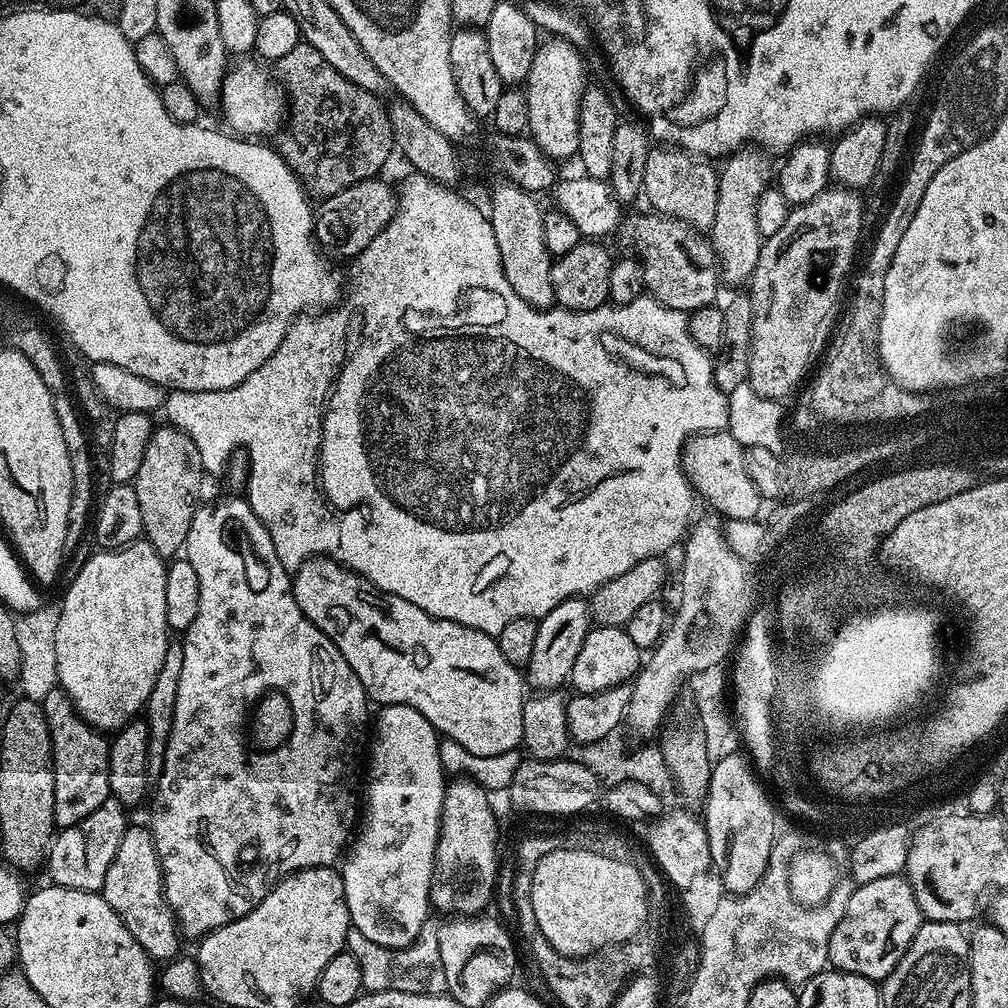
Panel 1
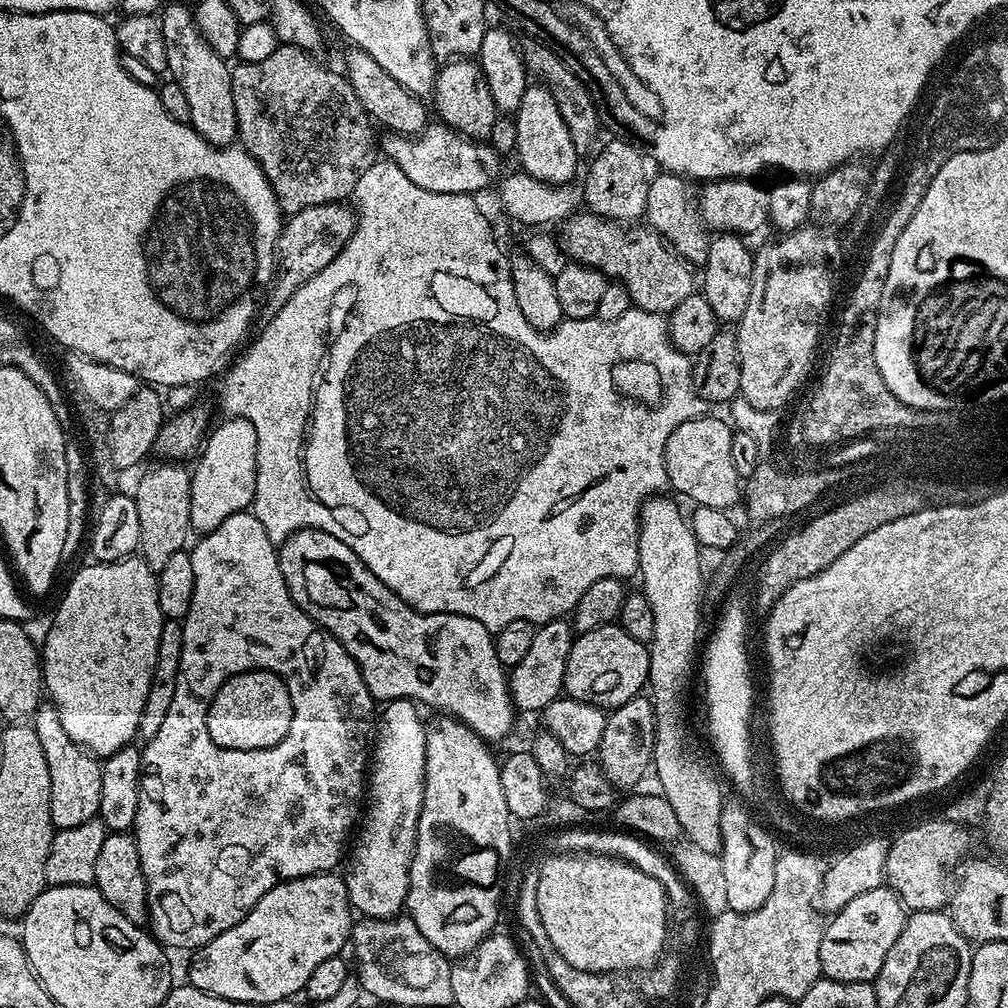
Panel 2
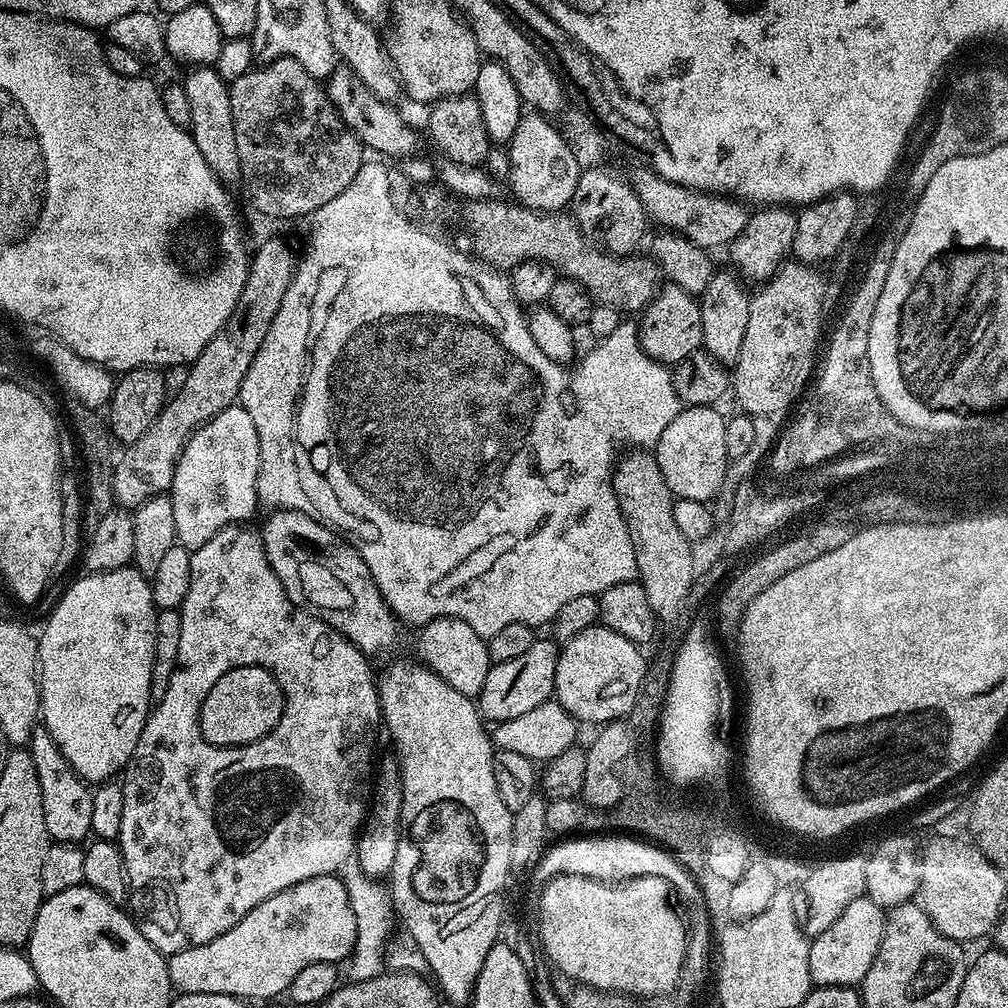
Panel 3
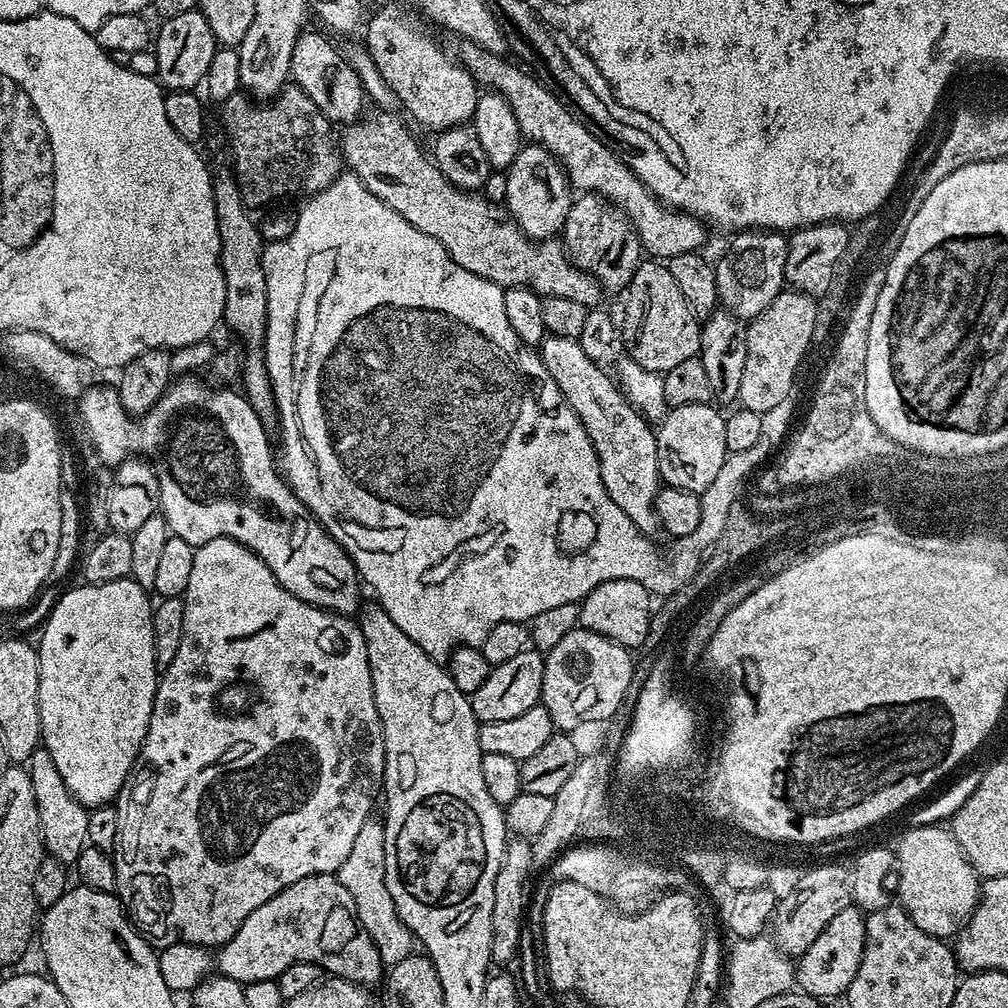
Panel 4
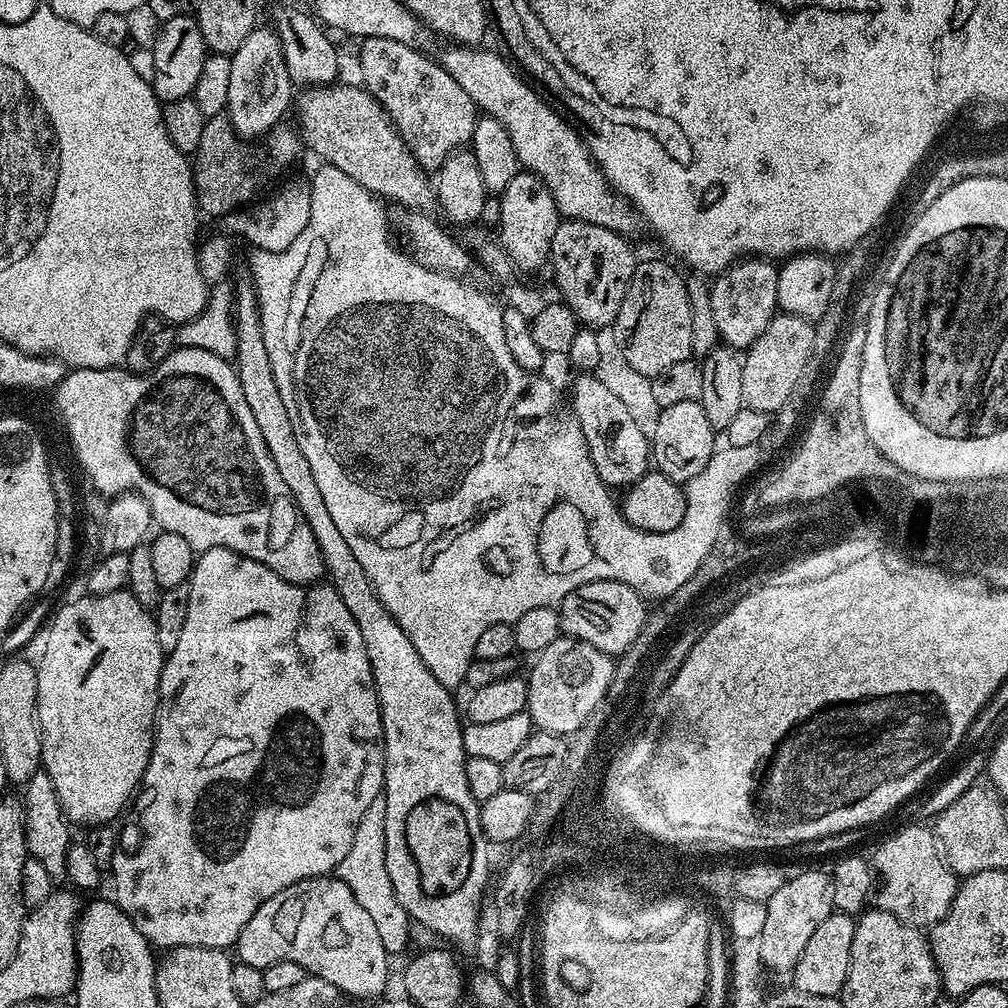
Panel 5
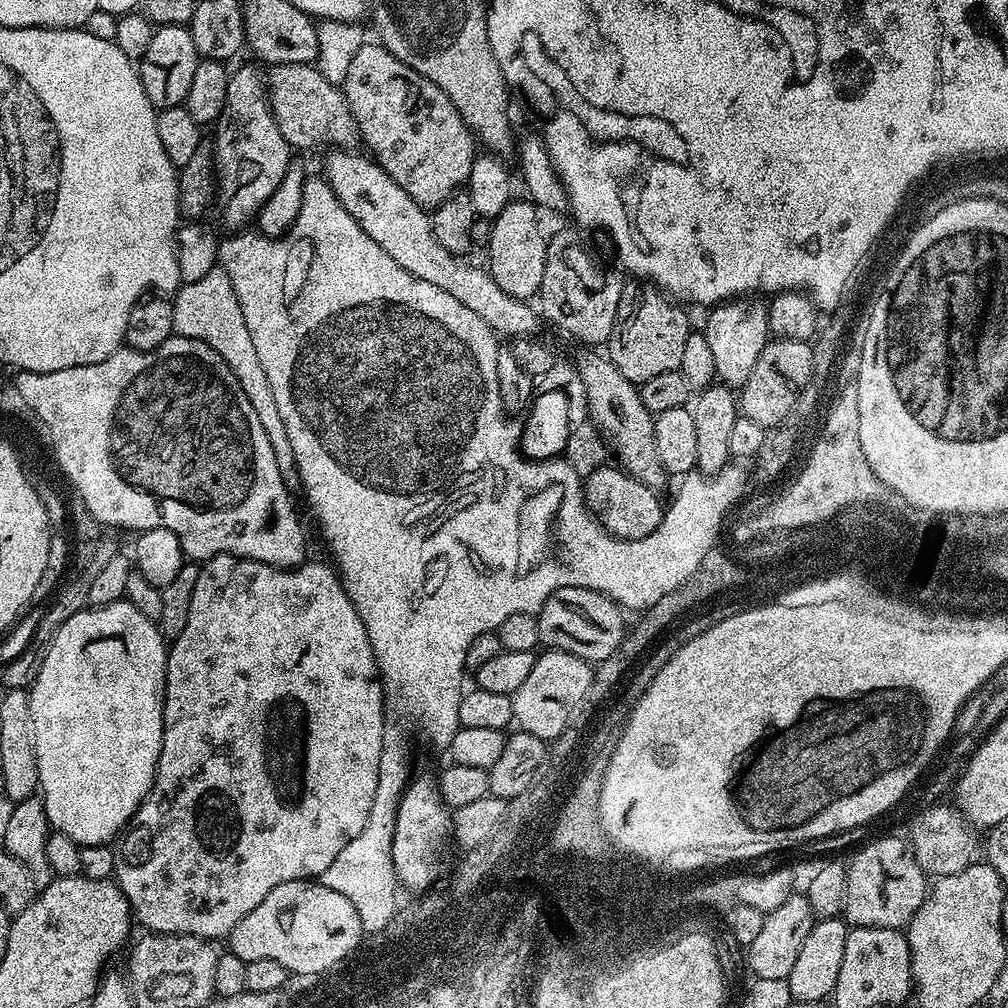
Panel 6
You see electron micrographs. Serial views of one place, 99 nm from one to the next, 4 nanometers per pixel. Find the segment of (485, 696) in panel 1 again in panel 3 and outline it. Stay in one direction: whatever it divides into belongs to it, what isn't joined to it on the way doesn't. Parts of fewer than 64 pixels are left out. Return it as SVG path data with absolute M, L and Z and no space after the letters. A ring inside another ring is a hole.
M282 508L271 513L272 516L262 527L264 553L286 594L304 612L309 612L314 618L326 622L336 632L341 632L359 652L373 654L384 652L396 640L398 621L396 615L388 609L388 604L382 598L366 562L349 546L342 537L323 528L318 521L310 518L304 512L295 512ZM443 616L423 625L419 629L420 637L416 640L416 652L424 667L436 672L454 690L464 696L479 697L482 686L486 682L486 674L490 667L488 645L466 622L455 620L452 616Z

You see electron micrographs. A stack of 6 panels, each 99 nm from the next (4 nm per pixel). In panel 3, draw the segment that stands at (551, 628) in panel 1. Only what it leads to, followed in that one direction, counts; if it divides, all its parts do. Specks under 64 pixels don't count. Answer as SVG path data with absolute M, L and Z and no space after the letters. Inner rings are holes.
M536 638L520 657L514 658L510 662L492 664L478 697L481 717L488 722L518 718L521 714L534 710L534 706L542 706L542 702L553 699L556 691L554 674L558 670L560 650L561 645L557 644L555 640Z

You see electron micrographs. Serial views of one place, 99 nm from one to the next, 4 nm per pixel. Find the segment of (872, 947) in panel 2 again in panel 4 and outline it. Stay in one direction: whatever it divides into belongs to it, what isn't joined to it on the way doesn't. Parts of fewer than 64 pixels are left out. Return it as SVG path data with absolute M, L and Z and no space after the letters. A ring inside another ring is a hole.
M850 906L841 910L830 921L830 926L814 938L810 950L802 954L794 964L794 980L799 991L815 996L821 1002L827 1002L831 996L843 997L847 993L850 982L854 982L854 974L858 974L858 966L862 962L862 950L866 946L866 916L859 908Z

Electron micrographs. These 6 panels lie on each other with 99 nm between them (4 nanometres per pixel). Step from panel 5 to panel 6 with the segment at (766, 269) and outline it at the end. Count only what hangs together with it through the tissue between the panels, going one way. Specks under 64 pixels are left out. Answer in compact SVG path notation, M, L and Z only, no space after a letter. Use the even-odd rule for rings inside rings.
M745 294L719 303L709 312L712 313L702 325L702 331L714 353L717 377L730 386L742 386L746 378L750 378L750 370L754 370L758 354L762 354L770 339L768 305L755 295Z

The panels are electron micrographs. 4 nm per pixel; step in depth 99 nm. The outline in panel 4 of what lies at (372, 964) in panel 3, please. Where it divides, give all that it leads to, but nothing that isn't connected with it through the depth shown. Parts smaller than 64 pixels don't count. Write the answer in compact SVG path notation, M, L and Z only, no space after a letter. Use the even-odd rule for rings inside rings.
M369 818L362 822L362 830L358 830L358 835L354 837L354 846L346 862L342 862L334 874L338 882L350 890L350 898L354 898L354 910L358 910L358 918L366 934L370 934L380 961L385 966L391 966L413 955L412 931L405 926L402 918L398 918L398 910L394 910L394 898L390 898L390 890L386 886L386 834L383 819Z

